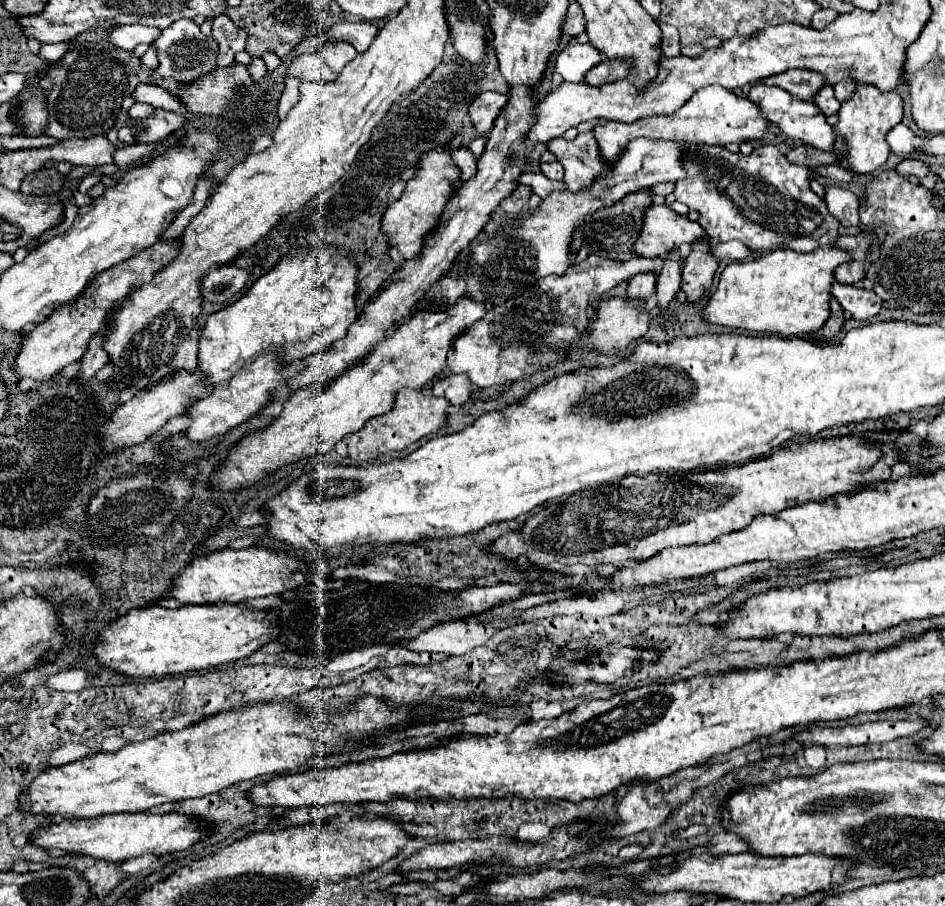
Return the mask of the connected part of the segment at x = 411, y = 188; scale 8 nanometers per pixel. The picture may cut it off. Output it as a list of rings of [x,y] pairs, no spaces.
[[[445,143],[443,151],[431,149],[431,151],[423,153],[419,157],[415,177],[411,181],[407,181],[403,195],[397,201],[393,201],[383,213],[381,231],[387,235],[389,249],[395,249],[403,257],[403,261],[417,259],[421,255],[425,235],[429,235],[429,231],[437,229],[447,201],[453,197],[453,193],[459,185],[457,181],[459,181],[461,171],[455,165],[455,161],[451,159],[453,149],[455,149],[453,143]]]

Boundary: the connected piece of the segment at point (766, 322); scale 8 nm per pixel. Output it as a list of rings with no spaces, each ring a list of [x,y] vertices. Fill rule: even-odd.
[[[835,247],[827,249],[815,249],[811,253],[797,253],[791,249],[777,249],[769,255],[763,255],[753,261],[745,263],[731,263],[725,267],[725,271],[719,277],[719,285],[715,293],[709,297],[705,309],[703,309],[703,321],[735,327],[735,329],[747,329],[755,333],[773,333],[779,337],[795,337],[795,335],[809,335],[819,331],[829,315],[829,299],[831,299],[831,283],[835,281],[835,267],[841,263],[847,263],[847,251],[839,251]]]

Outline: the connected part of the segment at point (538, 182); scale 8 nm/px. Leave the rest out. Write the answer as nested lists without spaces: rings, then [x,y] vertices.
[[[521,173],[519,179],[517,179],[517,183],[531,187],[531,191],[533,191],[535,195],[539,195],[539,197],[547,197],[551,191],[561,191],[561,189],[565,189],[565,187],[563,187],[563,181],[551,183],[549,179],[545,179],[543,173]]]

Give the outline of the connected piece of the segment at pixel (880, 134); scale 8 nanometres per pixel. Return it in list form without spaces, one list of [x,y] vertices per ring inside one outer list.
[[[857,85],[857,91],[851,101],[843,103],[839,109],[839,121],[833,125],[837,139],[833,145],[833,153],[837,161],[845,163],[849,171],[857,175],[867,175],[877,171],[885,165],[889,157],[889,145],[885,141],[885,135],[901,123],[903,117],[903,101],[897,93],[879,93],[875,87]]]

